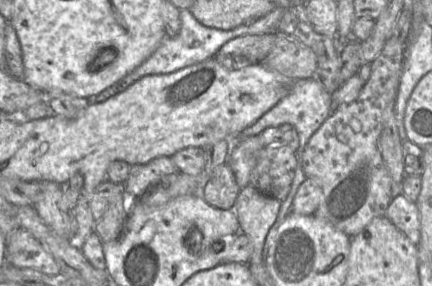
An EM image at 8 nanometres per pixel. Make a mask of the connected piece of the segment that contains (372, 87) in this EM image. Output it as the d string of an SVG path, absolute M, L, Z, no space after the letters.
M395 37L386 42L371 63L371 76L358 98L332 111L311 136L302 155L306 178L314 180L323 192L313 215L331 223L349 237L360 233L373 219L385 216L393 199L392 179L378 142L391 111L395 112L406 44Z

